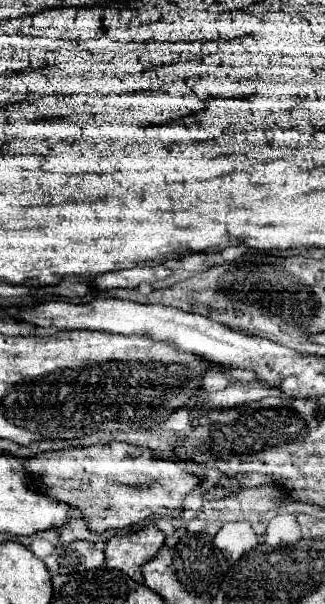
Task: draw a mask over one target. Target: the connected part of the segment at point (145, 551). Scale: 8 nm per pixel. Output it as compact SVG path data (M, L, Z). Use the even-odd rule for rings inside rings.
M147 525L145 529L129 535L115 535L107 541L105 547L107 567L119 569L133 581L143 583L141 567L159 553L163 541L165 535L155 525Z

